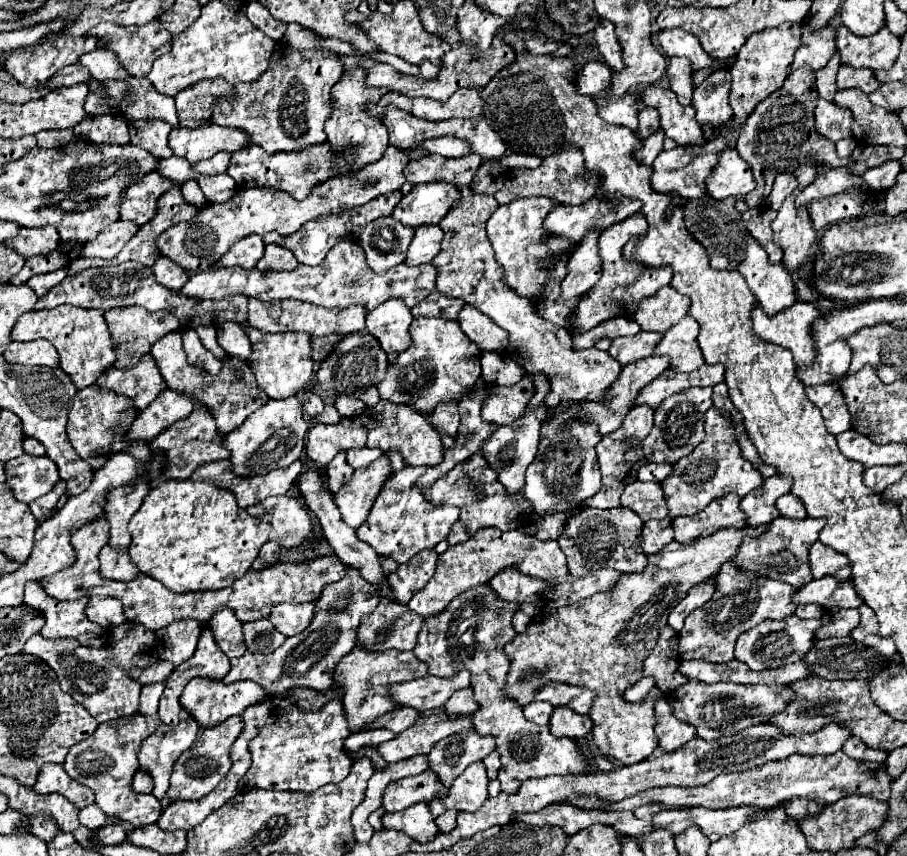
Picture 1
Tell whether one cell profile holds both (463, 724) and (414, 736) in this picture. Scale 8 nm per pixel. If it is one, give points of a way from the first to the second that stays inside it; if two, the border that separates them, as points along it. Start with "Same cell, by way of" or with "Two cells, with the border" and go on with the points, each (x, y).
Same cell, by way of (438, 733)

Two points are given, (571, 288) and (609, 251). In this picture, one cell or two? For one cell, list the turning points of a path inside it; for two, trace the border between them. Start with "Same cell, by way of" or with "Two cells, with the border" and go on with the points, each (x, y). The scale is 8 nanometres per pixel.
Two cells, with the border (581, 297), (598, 283), (602, 275), (598, 254), (598, 240), (601, 233)

